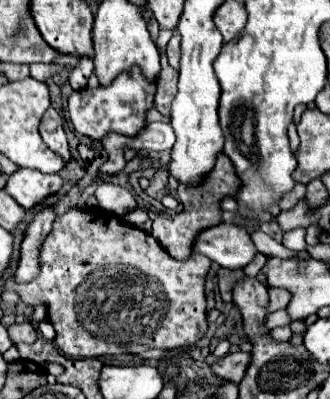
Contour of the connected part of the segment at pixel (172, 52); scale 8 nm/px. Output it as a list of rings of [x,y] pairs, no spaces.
[[[175,32],[173,38],[169,40],[169,46],[167,46],[167,60],[169,60],[169,64],[171,64],[175,70],[179,68],[179,56],[181,56],[179,44],[181,44],[181,36]]]

